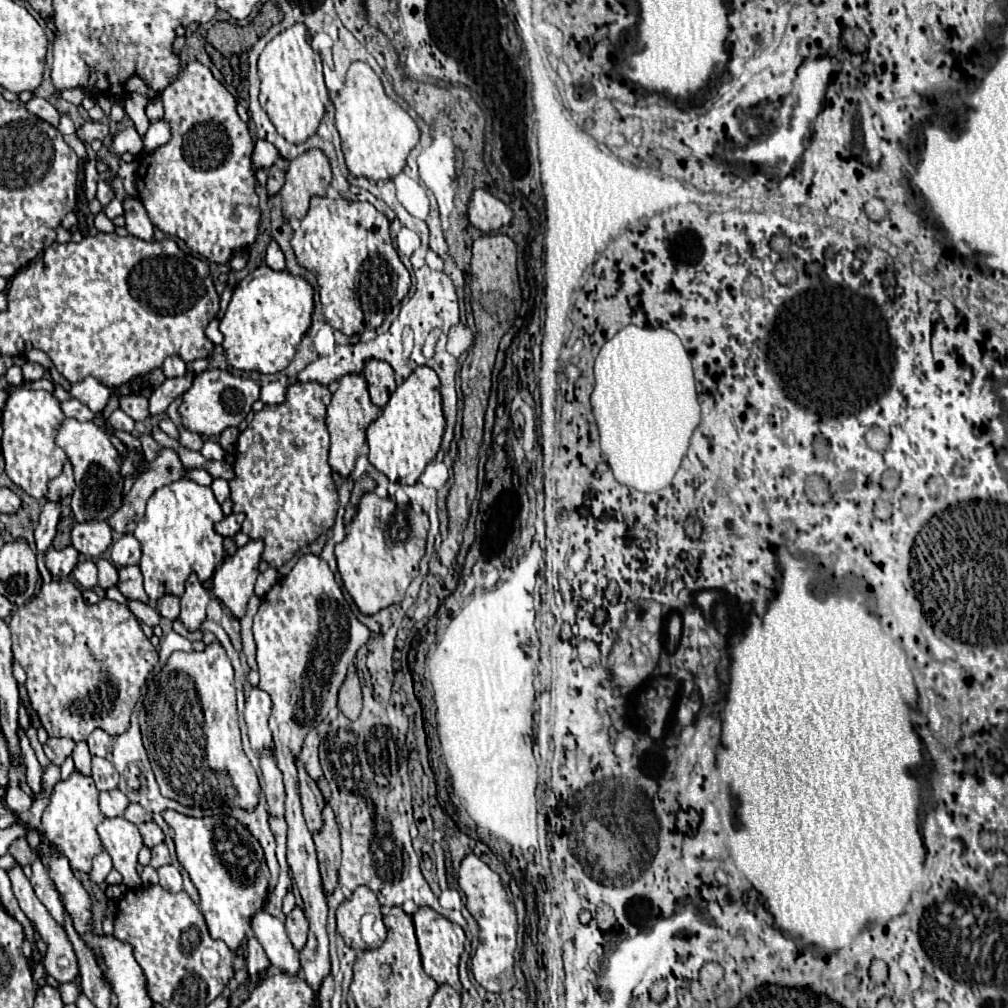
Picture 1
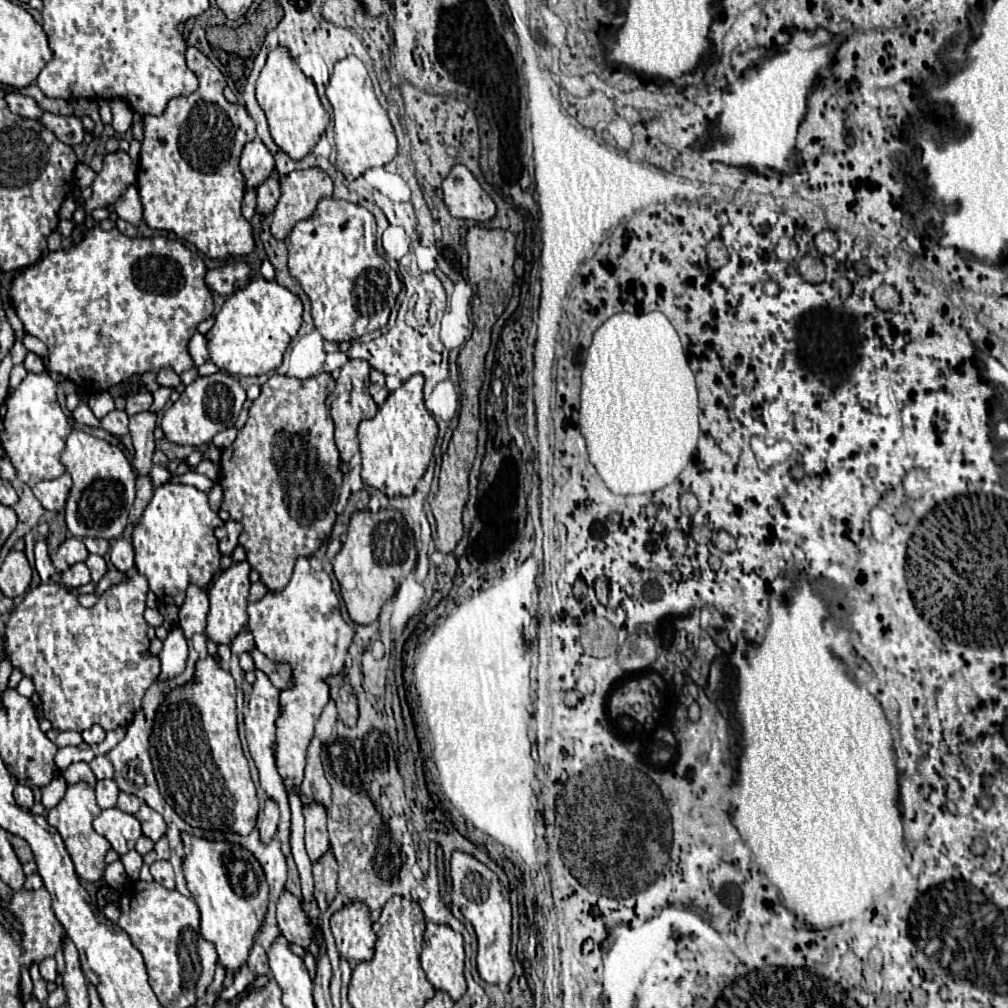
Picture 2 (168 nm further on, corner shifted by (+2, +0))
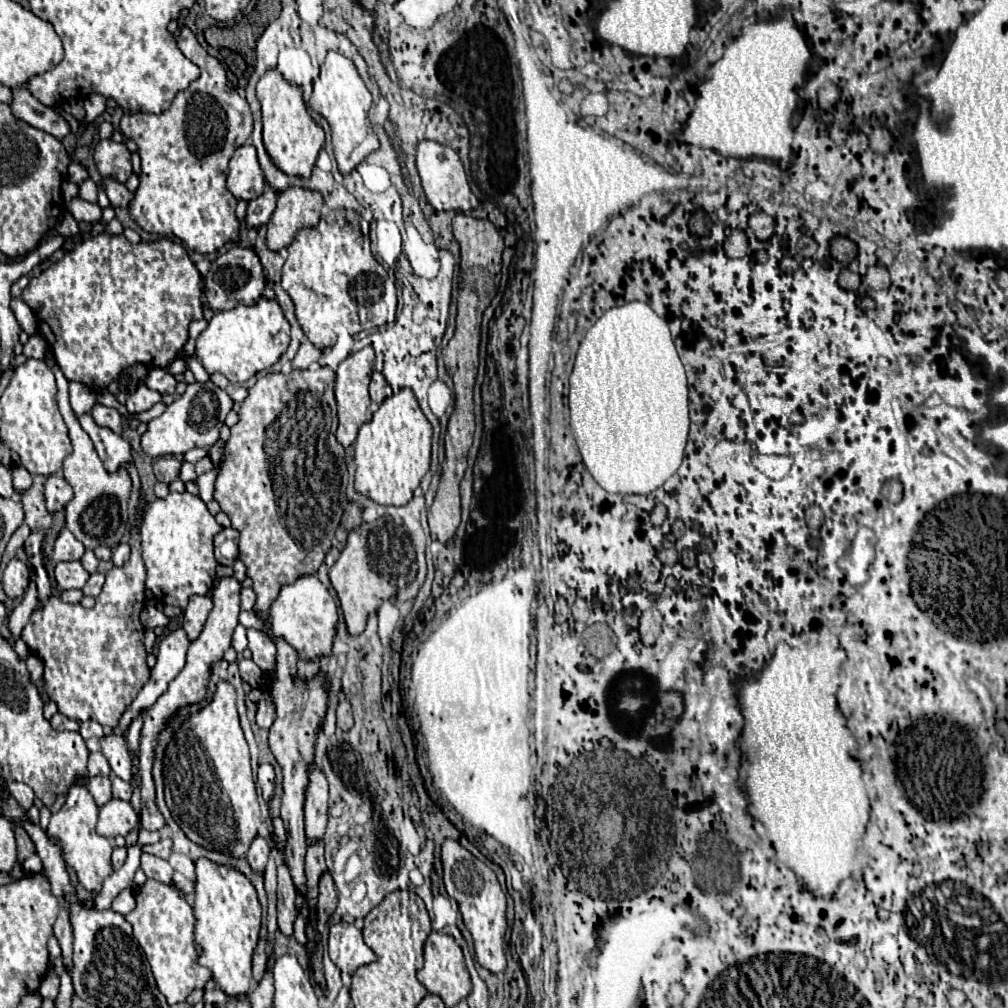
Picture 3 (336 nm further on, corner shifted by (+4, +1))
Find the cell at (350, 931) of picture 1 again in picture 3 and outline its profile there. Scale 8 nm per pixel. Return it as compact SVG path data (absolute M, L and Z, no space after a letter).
M336 923L330 927L328 953L336 967L344 973L354 973L358 967L376 961L374 951L364 943L362 931L354 923Z

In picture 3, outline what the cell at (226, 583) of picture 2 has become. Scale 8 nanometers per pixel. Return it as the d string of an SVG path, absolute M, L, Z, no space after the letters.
M222 577L218 581L218 585L212 591L212 601L214 601L214 609L208 615L208 621L200 633L200 637L196 641L192 641L190 649L188 649L188 657L186 657L186 667L180 671L180 675L172 681L172 685L168 687L168 693L164 693L164 697L160 697L160 701L156 701L156 705L152 705L152 709L148 709L148 717L144 721L142 727L142 739L140 739L140 765L138 765L138 773L142 777L142 811L140 811L140 825L146 831L160 831L164 827L164 817L158 811L156 803L154 803L154 781L152 781L152 755L154 755L154 745L156 745L156 735L160 733L160 729L164 727L164 723L174 715L176 709L190 705L190 703L200 703L206 697L206 683L208 683L208 671L210 665L214 661L220 661L222 655L230 649L232 645L232 633L238 625L238 613L240 613L240 581L236 581L236 577Z

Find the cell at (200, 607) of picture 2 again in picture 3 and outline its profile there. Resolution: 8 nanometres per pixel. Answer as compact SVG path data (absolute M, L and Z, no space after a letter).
M200 595L190 597L190 603L184 611L184 625L182 625L184 631L188 633L190 641L194 641L200 635L210 611L212 611L212 599L210 597L206 597L206 595L204 597L200 597Z

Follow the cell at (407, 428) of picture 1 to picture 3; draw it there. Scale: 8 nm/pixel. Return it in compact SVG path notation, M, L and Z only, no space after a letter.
M400 389L398 393L394 393L392 397L388 397L388 399L378 407L378 411L376 411L374 417L372 417L372 421L364 423L364 425L360 427L360 431L358 431L358 439L356 439L356 443L354 443L354 461L356 461L356 465L358 465L358 469L356 469L356 483L354 483L356 491L362 493L362 495L366 495L366 497L370 497L370 499L374 499L374 501L380 503L380 505L406 505L406 503L412 499L414 489L420 485L422 477L424 477L424 475L428 473L428 469L430 469L430 441L432 441L432 425L430 425L430 421L424 417L422 409L418 407L418 401L416 401L414 393L412 393L412 389Z

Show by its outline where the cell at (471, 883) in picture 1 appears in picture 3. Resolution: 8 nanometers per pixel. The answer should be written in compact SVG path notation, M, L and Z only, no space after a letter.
M446 839L442 845L442 865L444 865L444 885L450 897L456 899L464 925L470 929L474 939L476 961L492 971L502 973L506 969L504 957L504 933L506 933L506 895L494 875L482 861L474 859L470 851L466 851L460 843Z

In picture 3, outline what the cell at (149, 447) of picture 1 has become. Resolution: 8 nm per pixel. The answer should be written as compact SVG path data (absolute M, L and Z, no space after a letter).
M158 457L154 459L154 475L158 481L170 483L180 473L180 461L176 457Z

